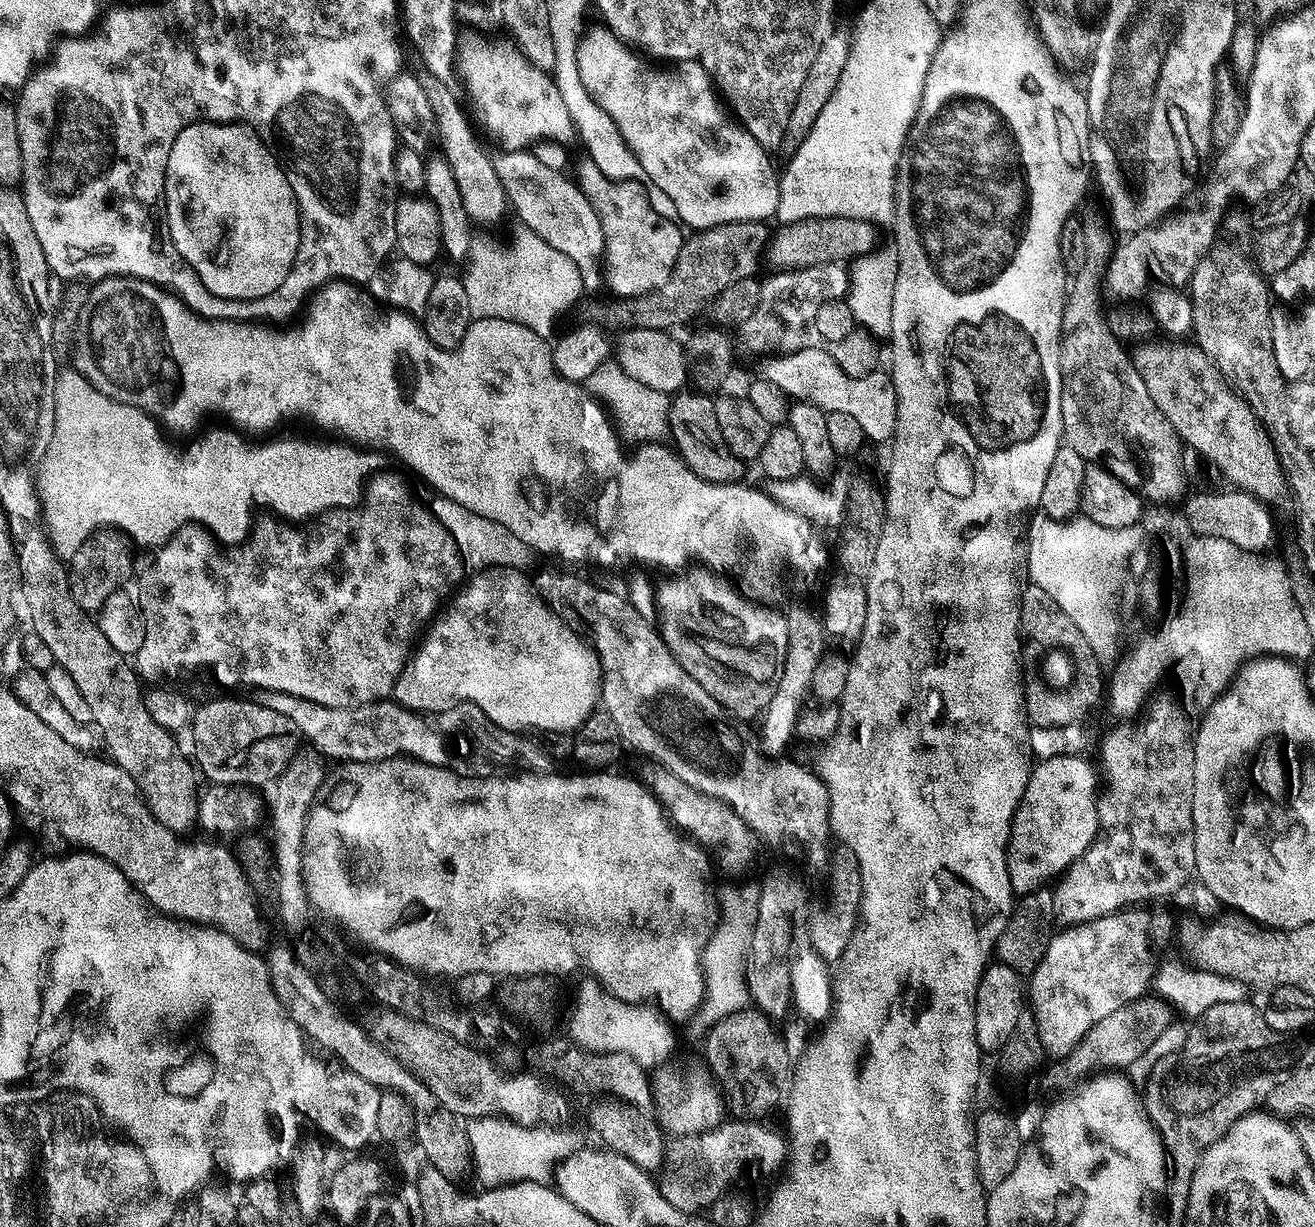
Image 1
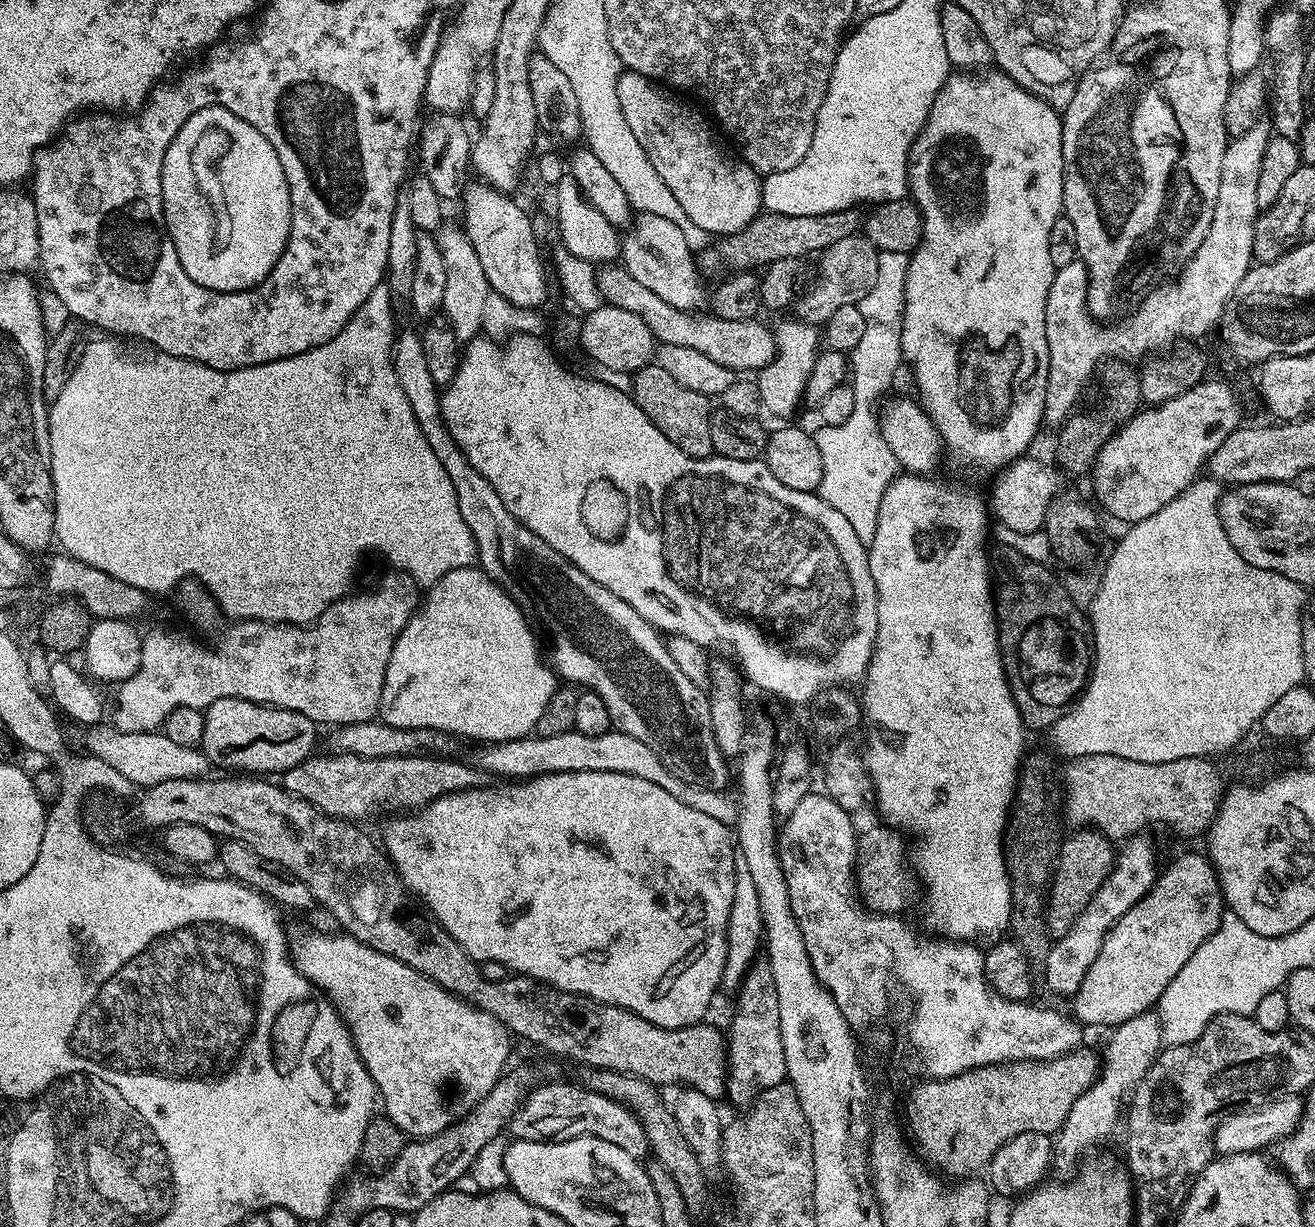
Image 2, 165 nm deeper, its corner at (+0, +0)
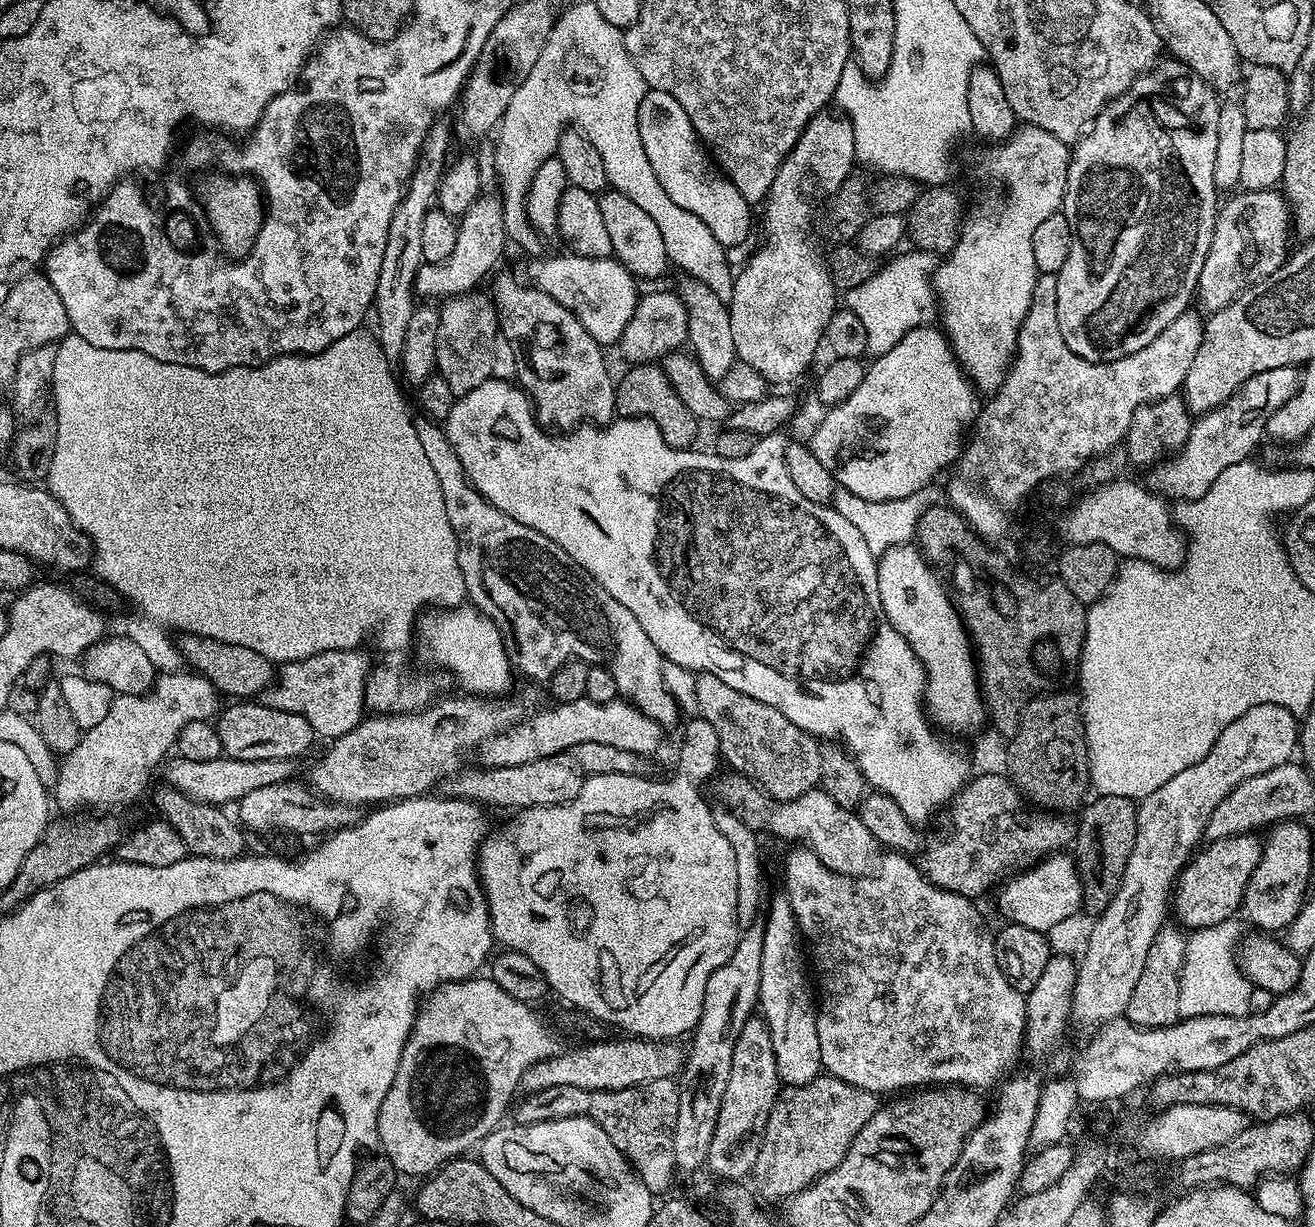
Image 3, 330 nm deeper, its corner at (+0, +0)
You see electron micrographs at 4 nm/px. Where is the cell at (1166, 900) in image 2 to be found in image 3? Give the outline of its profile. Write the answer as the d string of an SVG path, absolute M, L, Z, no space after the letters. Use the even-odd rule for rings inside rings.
M1256 834L1205 843L1185 865L1174 885L1174 914L1176 910L1179 923L1185 929L1199 930L1233 919L1244 904L1246 886L1258 866L1261 851L1262 840Z

